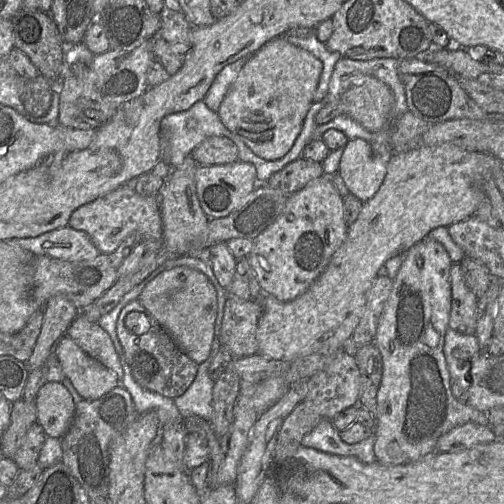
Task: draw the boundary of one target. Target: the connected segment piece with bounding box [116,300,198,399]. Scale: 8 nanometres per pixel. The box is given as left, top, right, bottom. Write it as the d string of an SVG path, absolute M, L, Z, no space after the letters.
M138 300L130 301L121 310L116 331L131 373L141 386L174 399L192 384L198 364L177 347L169 334Z

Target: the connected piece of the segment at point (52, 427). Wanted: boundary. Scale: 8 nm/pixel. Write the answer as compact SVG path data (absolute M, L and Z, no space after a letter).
M46 382L34 400L37 423L44 433L61 439L68 431L75 414L76 403L62 382Z

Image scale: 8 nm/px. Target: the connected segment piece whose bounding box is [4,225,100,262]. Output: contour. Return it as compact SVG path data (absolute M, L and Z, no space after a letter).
M70 226L48 231L37 237L4 240L33 255L46 255L55 259L76 262L91 260L100 254L89 236Z

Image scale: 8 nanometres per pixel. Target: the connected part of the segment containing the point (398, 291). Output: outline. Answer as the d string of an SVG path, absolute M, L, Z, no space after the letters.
M428 237L411 246L396 275L389 298L384 304L373 343L383 361L383 373L377 393L377 419L374 427L374 453L383 465L401 465L417 461L434 451L438 439L467 422L489 426L488 413L457 400L451 391L451 376L444 355L445 333L451 311L450 269L452 261L445 247Z

